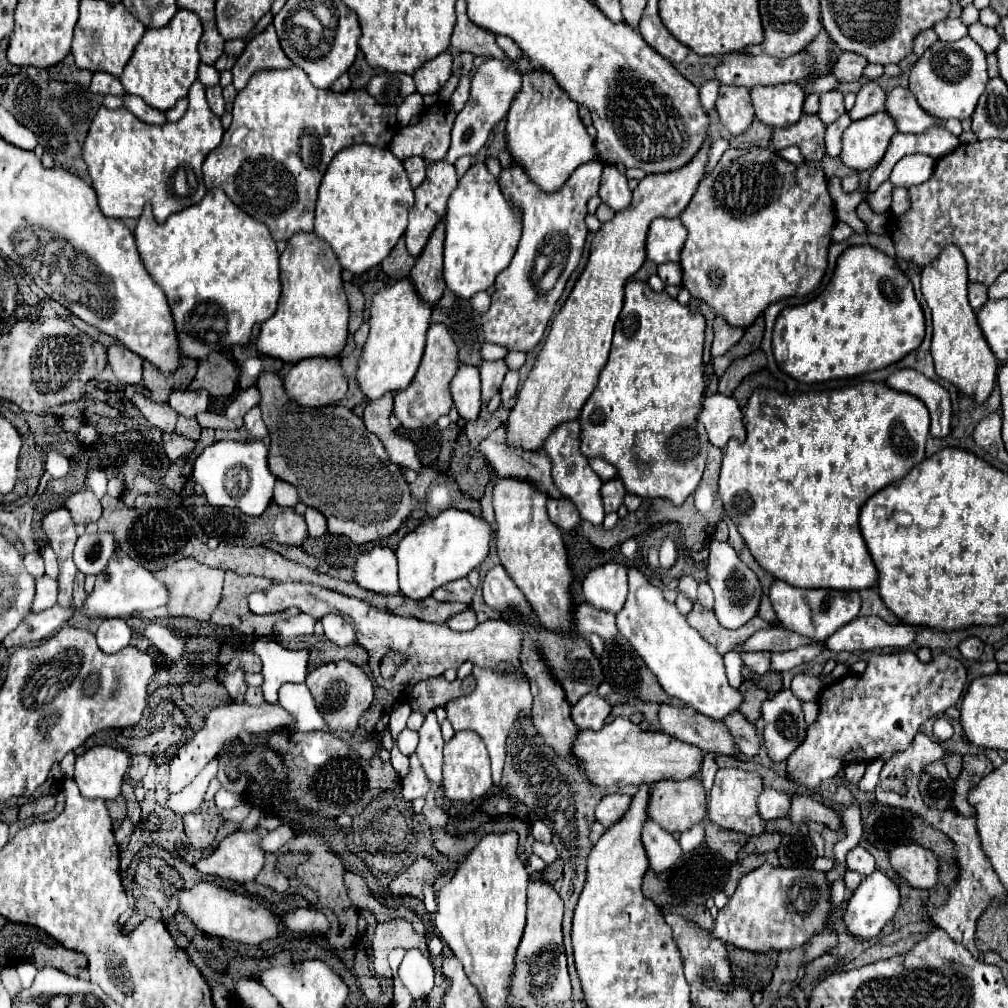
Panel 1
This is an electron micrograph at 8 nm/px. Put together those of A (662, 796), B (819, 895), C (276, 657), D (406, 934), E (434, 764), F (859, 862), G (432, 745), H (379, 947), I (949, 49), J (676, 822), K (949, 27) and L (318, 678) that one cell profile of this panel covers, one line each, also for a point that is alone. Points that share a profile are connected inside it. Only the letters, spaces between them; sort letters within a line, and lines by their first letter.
A J
B
C
D H
E G
F
I
K
L

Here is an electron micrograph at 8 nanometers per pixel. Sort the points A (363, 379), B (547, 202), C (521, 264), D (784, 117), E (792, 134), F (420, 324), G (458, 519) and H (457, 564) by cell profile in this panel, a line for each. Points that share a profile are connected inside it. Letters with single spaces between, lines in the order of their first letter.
A F
B C
D
E
G H

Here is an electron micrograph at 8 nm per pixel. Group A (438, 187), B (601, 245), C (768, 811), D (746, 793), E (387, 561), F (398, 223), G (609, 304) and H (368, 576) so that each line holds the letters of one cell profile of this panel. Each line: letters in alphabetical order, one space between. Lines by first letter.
A
B G
C
D
E H
F

